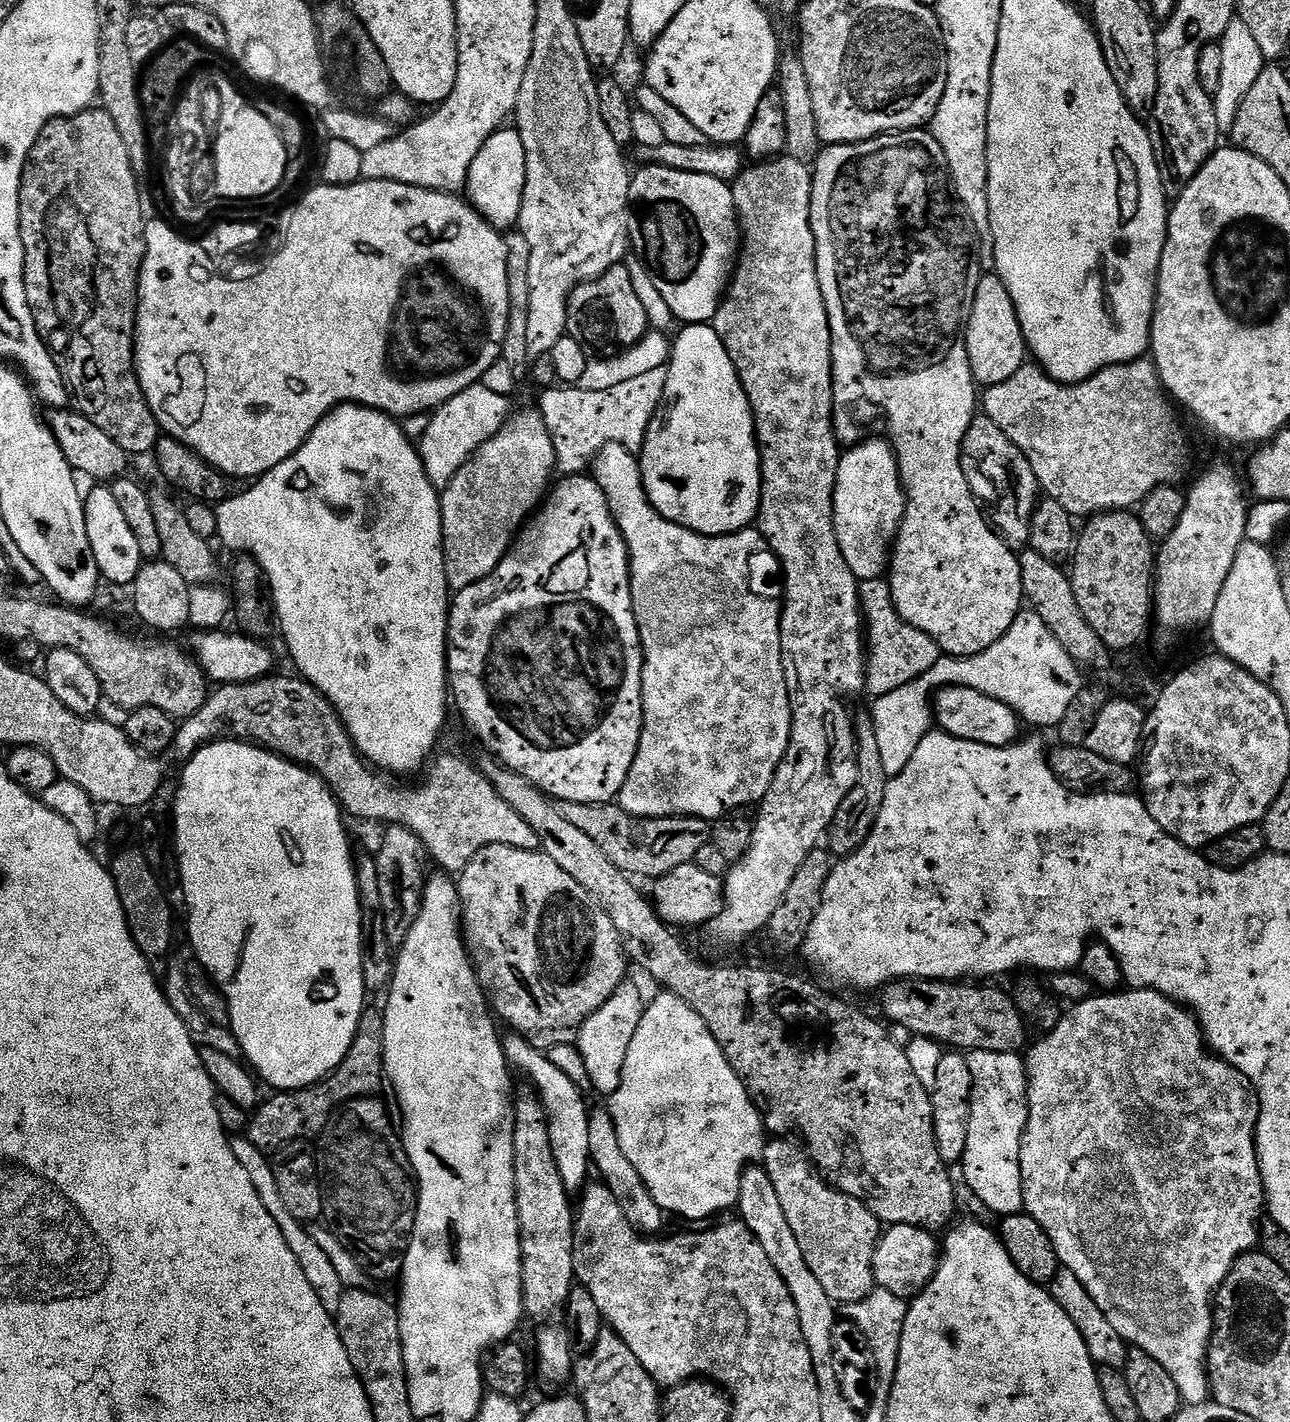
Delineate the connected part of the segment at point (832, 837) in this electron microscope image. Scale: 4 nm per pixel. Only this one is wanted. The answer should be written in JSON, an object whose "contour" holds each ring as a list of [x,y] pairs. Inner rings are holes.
{"contour":[[[857,711],[854,723],[856,726],[858,782],[854,782],[854,790],[850,790],[850,794],[846,794],[846,799],[842,801],[842,806],[838,806],[838,814],[834,814],[834,822],[826,837],[827,847],[836,858],[854,854],[866,842],[866,838],[870,838],[870,830],[874,830],[878,810],[882,810],[882,802],[886,798],[886,786],[890,779],[886,774],[886,769],[882,767],[878,734],[874,734],[871,715],[867,711]]]}

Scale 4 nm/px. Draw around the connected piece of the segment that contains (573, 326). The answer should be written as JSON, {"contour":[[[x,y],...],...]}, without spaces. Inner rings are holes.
{"contour":[[[623,263],[615,264],[597,280],[579,284],[570,294],[567,335],[572,336],[590,358],[614,359],[632,348],[649,331],[646,310],[642,310],[642,301],[634,291],[634,282],[630,282],[630,270]]]}

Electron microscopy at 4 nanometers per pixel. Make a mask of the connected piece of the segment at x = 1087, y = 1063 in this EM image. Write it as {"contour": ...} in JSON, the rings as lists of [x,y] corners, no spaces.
{"contour":[[[1138,988],[1135,990],[1113,991],[1111,994],[1093,994],[1087,1000],[1082,1000],[1071,1005],[1072,1008],[1063,1013],[1058,1022],[1058,1026],[1046,1035],[1043,1035],[1036,1045],[1033,1043],[1026,1052],[1026,1067],[1028,1069],[1028,1121],[1026,1122],[1026,1130],[1022,1138],[1022,1150],[1020,1151],[1020,1165],[1022,1166],[1022,1190],[1024,1191],[1024,1212],[1034,1217],[1050,1238],[1050,1242],[1054,1246],[1054,1250],[1058,1254],[1061,1265],[1070,1270],[1070,1274],[1075,1274],[1078,1282],[1082,1282],[1082,1286],[1086,1286],[1086,1294],[1090,1294],[1090,1298],[1094,1302],[1098,1302],[1098,1310],[1102,1310],[1102,1314],[1106,1314],[1106,1318],[1110,1318],[1114,1330],[1118,1330],[1118,1334],[1122,1334],[1122,1338],[1127,1340],[1129,1345],[1134,1348],[1146,1350],[1146,1354],[1150,1354],[1150,1358],[1154,1358],[1154,1362],[1160,1363],[1166,1374],[1170,1374],[1170,1378],[1174,1378],[1174,1386],[1178,1386],[1178,1394],[1181,1401],[1185,1405],[1189,1404],[1206,1404],[1210,1400],[1210,1385],[1208,1383],[1208,1348],[1212,1344],[1212,1330],[1214,1327],[1214,1301],[1216,1293],[1220,1291],[1222,1282],[1230,1274],[1230,1270],[1234,1266],[1234,1262],[1245,1252],[1251,1252],[1258,1244],[1258,1224],[1256,1228],[1256,1216],[1264,1216],[1266,1212],[1266,1201],[1264,1199],[1264,1183],[1262,1182],[1262,1174],[1258,1166],[1258,1154],[1256,1153],[1256,1127],[1258,1126],[1258,1114],[1260,1113],[1260,1103],[1252,1090],[1252,1084],[1246,1078],[1246,1074],[1242,1074],[1234,1066],[1227,1064],[1225,1060],[1221,1060],[1215,1055],[1211,1048],[1204,1043],[1204,1031],[1201,1030],[1200,1024],[1196,1020],[1195,1015],[1183,1004],[1177,1004],[1176,1001],[1166,998],[1160,992],[1152,992],[1149,988]]]}

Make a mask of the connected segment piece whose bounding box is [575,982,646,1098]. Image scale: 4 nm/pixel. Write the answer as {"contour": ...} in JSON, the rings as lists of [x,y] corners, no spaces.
{"contour":[[[625,982],[586,1018],[586,1022],[580,1028],[575,1046],[580,1049],[586,1070],[590,1074],[592,1092],[601,1092],[604,1098],[610,1098],[614,1090],[622,1082],[622,1066],[626,1066],[626,1050],[630,1050],[630,1042],[638,1030],[638,1022],[642,1022],[642,1014],[646,1007],[646,996],[640,993],[640,988],[631,982]]]}

